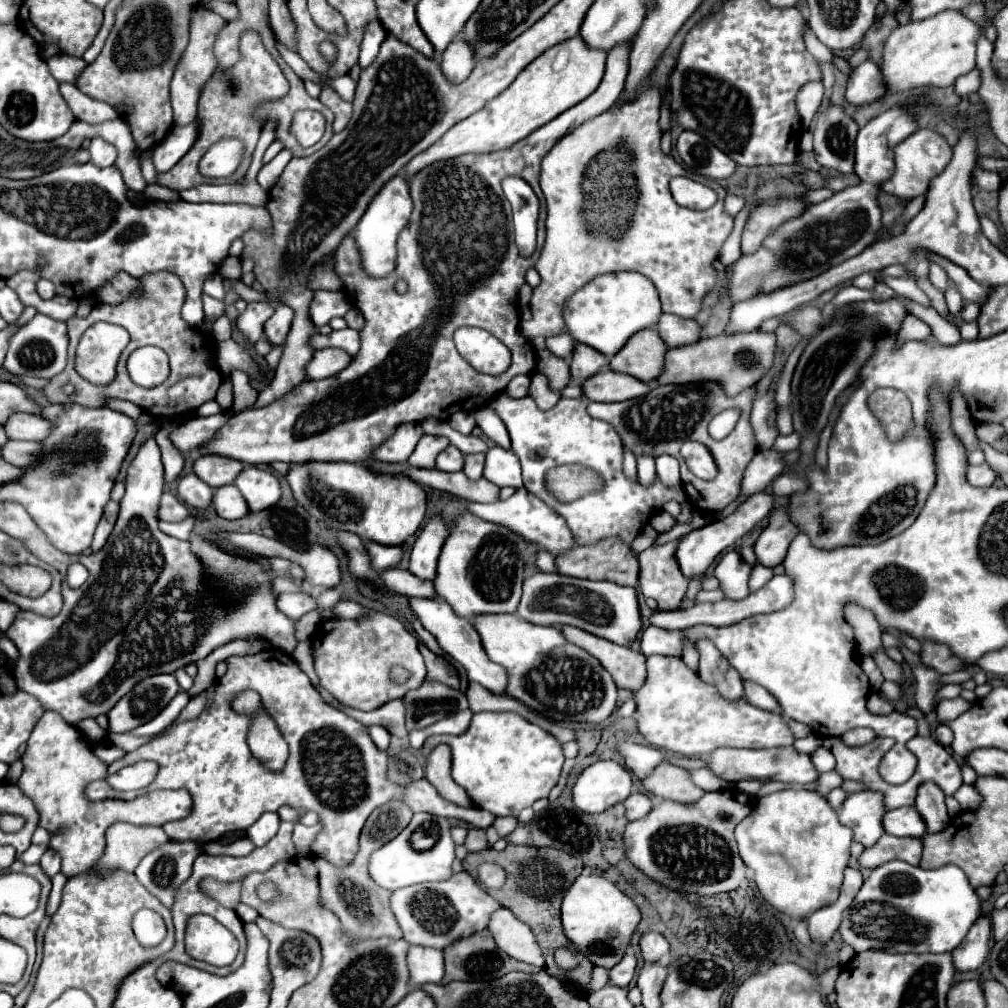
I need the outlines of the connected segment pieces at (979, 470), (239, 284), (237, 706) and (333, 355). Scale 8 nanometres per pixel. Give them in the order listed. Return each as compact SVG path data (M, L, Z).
M979 465L979 467L969 467L967 471L967 481L973 485L973 487L989 487L993 485L997 479L997 473L987 465Z
M231 280L233 290L247 303L264 300L264 294L246 286L241 280Z
M241 691L231 701L231 707L237 713L253 713L253 711L257 711L257 693L255 691Z
M319 349L311 363L307 365L307 377L309 379L323 379L323 377L333 377L335 373L341 373L353 357L343 351L343 349Z

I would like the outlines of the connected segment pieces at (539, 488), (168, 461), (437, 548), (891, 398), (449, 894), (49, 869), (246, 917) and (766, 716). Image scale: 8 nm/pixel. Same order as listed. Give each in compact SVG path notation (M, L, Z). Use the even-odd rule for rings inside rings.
M499 393L493 397L489 407L505 421L511 435L511 449L521 459L523 485L565 517L577 545L593 545L607 537L619 537L625 545L629 545L641 529L645 513L661 511L669 501L677 501L679 505L685 503L685 493L681 487L665 487L659 479L645 487L639 483L639 479L633 481L623 473L623 449L617 431L613 425L593 419L585 411L585 399L561 399L551 411L541 411L531 397L509 399L505 393ZM569 463L581 463L593 469L603 481L601 491L589 493L573 503L557 501L547 489L545 477L549 469Z
M165 425L161 427L161 431L157 431L155 435L155 441L157 445L161 447L161 453L163 453L163 467L165 467L165 481L171 483L179 477L181 469L183 469L183 455L179 449L173 447L173 443L169 441L169 429L173 429L173 425Z
M433 515L413 545L409 565L409 571L413 575L433 581L433 573L437 573L437 557L441 553L445 535L449 535L449 531L443 519L439 515Z
M879 389L869 397L869 407L883 421L889 437L895 441L911 425L911 403L909 399L895 389Z
M465 871L455 873L449 881L419 883L397 889L391 897L391 909L403 929L405 941L433 949L445 949L453 941L483 931L499 907L501 905Z
M53 849L45 851L45 855L41 857L41 867L45 869L45 873L47 873L49 877L57 875L59 869L61 869L61 857L59 857L59 853L53 851Z
M239 903L236 909L236 913L239 916L239 919L243 921L243 923L249 923L249 921L255 921L258 917L257 911L253 909L253 907L249 907L249 905L243 905L243 903Z
M651 655L645 683L633 693L637 701L635 721L639 733L653 745L683 757L707 757L719 747L767 749L793 745L793 733L785 719L747 703L745 697L729 701L705 683L681 657Z

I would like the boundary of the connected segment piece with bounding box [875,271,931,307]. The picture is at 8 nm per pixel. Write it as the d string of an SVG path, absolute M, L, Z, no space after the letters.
M877 271L875 275L879 277L881 283L885 283L887 287L891 287L897 295L913 299L913 301L917 301L923 307L931 307L929 297L917 287L917 283L915 283L913 277L887 277L887 275L881 275L881 271Z

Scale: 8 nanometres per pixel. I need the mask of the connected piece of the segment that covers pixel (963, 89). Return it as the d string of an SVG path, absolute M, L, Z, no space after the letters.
M973 69L973 71L957 77L957 81L955 81L955 93L959 97L967 97L971 93L977 93L979 85L981 85L981 73L979 73L979 69Z

